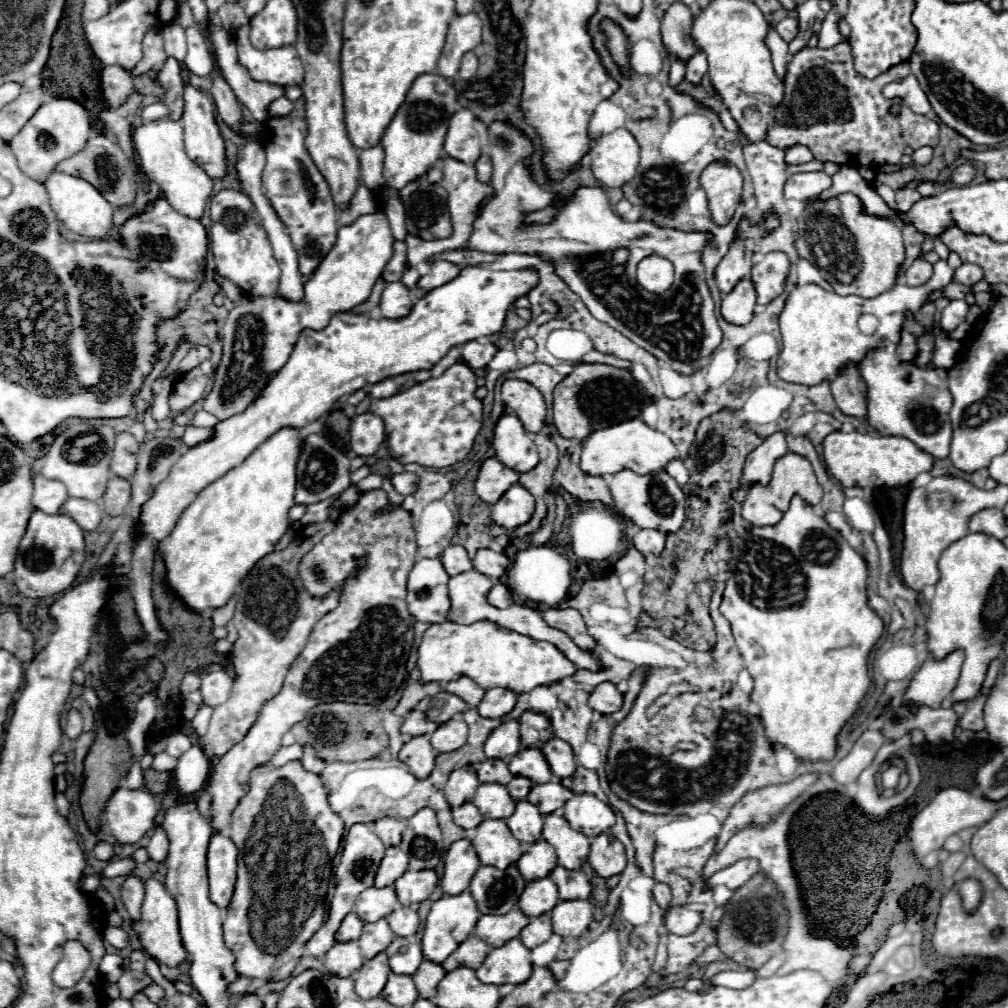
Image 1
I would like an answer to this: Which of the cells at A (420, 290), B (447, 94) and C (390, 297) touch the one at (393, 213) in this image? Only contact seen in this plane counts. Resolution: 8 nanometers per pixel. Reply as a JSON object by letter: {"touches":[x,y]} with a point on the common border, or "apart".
{"A":"apart","B":{"touches":[391,189]},"C":"apart"}

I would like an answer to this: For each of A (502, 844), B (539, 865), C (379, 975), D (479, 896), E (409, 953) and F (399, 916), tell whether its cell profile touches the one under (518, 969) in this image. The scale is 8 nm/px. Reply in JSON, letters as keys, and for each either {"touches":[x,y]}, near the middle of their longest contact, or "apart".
{"A":"apart","B":"apart","C":"apart","D":"apart","E":"apart","F":"apart"}

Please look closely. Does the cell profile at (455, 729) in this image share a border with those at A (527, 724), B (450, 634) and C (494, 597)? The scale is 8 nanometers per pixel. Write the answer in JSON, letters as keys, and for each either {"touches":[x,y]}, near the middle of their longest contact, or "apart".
{"A":"apart","B":"apart","C":"apart"}

